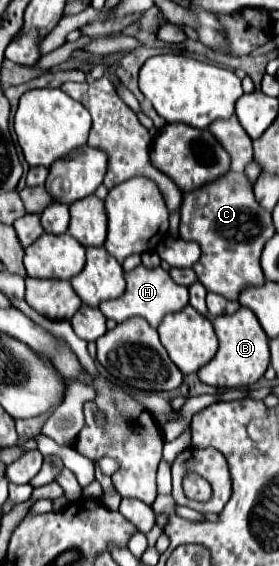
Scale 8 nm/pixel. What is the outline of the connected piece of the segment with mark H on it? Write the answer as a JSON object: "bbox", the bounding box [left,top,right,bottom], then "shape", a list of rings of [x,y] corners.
{"bbox":[100,265,188,329],"shape":[[[138,265],[136,269],[126,273],[126,291],[118,299],[100,303],[100,311],[104,313],[106,319],[114,319],[116,323],[122,323],[130,317],[144,317],[150,323],[150,327],[156,329],[168,313],[178,313],[186,305],[188,305],[188,289],[174,283],[168,271],[164,271],[162,267],[148,269],[144,265]]]}

